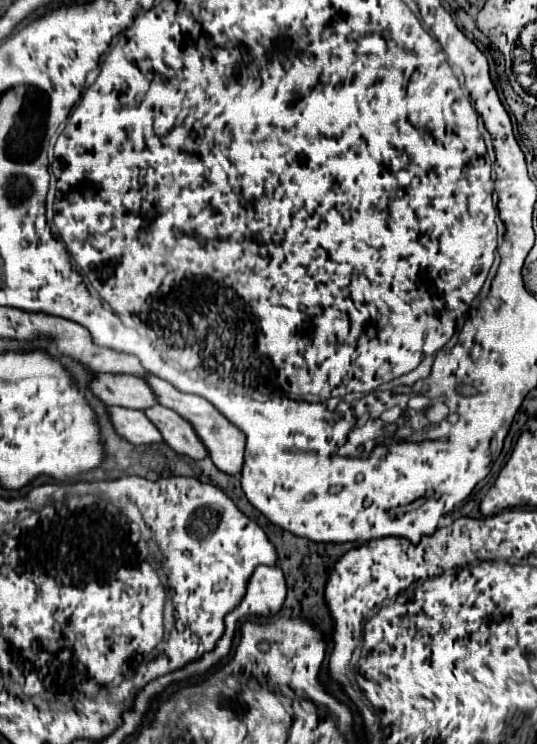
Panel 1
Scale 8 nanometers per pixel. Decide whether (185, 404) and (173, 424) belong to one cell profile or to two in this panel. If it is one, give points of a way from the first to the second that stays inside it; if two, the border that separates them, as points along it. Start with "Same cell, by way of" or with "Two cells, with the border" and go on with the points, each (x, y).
Two cells, with the border (158, 404), (172, 409), (183, 419), (189, 421), (197, 437), (205, 445), (208, 456)

